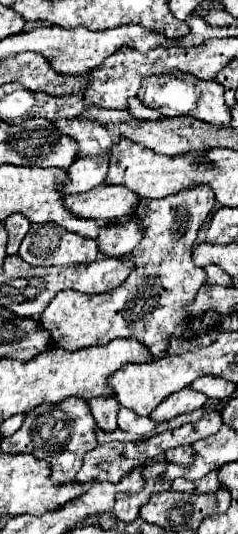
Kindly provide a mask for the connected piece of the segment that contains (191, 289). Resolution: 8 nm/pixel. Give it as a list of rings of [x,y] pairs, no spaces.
[[[193,186],[187,190],[181,190],[179,194],[173,194],[169,198],[143,198],[135,210],[135,214],[141,218],[141,226],[145,228],[143,240],[135,250],[131,250],[125,260],[131,260],[135,264],[135,272],[127,276],[127,282],[117,286],[115,290],[109,290],[107,294],[79,294],[77,290],[63,290],[59,292],[51,304],[45,308],[41,314],[41,324],[45,330],[51,332],[55,344],[63,350],[79,350],[87,346],[97,346],[97,344],[107,344],[115,338],[133,338],[147,346],[151,350],[153,358],[163,358],[167,356],[167,346],[171,338],[177,338],[179,334],[185,332],[189,318],[183,314],[183,306],[193,302],[199,286],[205,282],[205,270],[195,266],[191,260],[193,252],[193,242],[197,238],[197,230],[205,222],[205,218],[211,214],[215,206],[215,196],[209,186]]]

